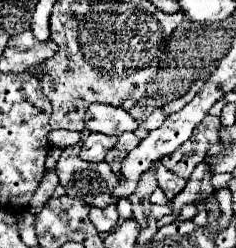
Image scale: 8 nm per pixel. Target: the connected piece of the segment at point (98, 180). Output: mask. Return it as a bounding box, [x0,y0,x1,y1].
[56,128,118,208]

